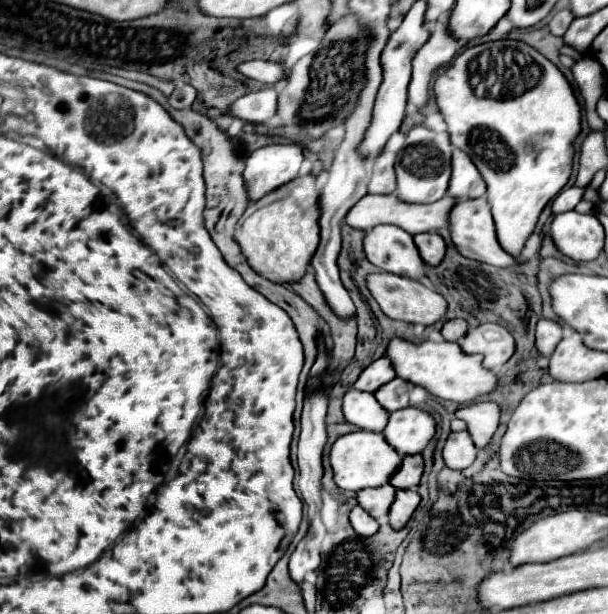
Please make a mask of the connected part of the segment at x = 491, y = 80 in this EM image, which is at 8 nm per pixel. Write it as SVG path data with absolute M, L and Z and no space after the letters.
M503 39L503 41L491 41L491 43L483 43L483 45L475 45L475 47L469 47L465 49L463 53L459 53L451 63L449 67L445 69L439 69L437 73L437 79L433 83L433 99L437 101L437 107L439 107L439 113L443 115L445 123L447 123L447 131L451 135L451 143L465 151L471 161L477 165L477 169L481 171L485 183L487 183L487 201L491 205L491 213L493 213L493 219L495 219L495 231L497 231L497 239L499 239L499 245L511 253L515 259L519 259L523 247L525 247L525 241L529 239L529 235L533 233L535 225L537 225L537 219L539 219L539 213L543 211L543 207L567 185L569 181L569 175L571 175L571 167L573 167L573 139L579 135L581 131L581 109L579 109L579 103L573 95L573 89L571 85L567 83L567 79L563 77L563 73L549 61L545 59L539 51L535 51L533 47L529 47L527 43L521 43L521 41L509 41L509 39Z

